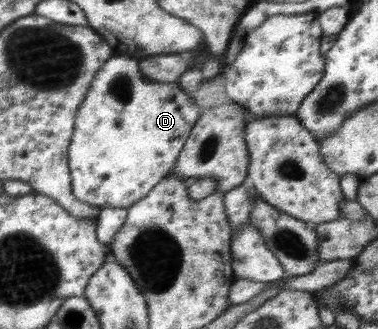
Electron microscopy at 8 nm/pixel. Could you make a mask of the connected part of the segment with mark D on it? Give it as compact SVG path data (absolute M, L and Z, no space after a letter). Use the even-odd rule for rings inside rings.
M113 54L107 62L97 71L97 75L93 77L93 83L87 91L85 100L77 109L77 138L73 139L73 150L68 150L68 162L73 162L73 193L76 199L100 208L109 208L110 206L120 206L124 210L132 204L139 202L170 170L175 166L175 161L192 131L195 121L200 117L199 108L204 102L199 101L193 96L189 96L177 82L173 83L157 83L149 81L141 69L139 60L125 56L124 54Z

